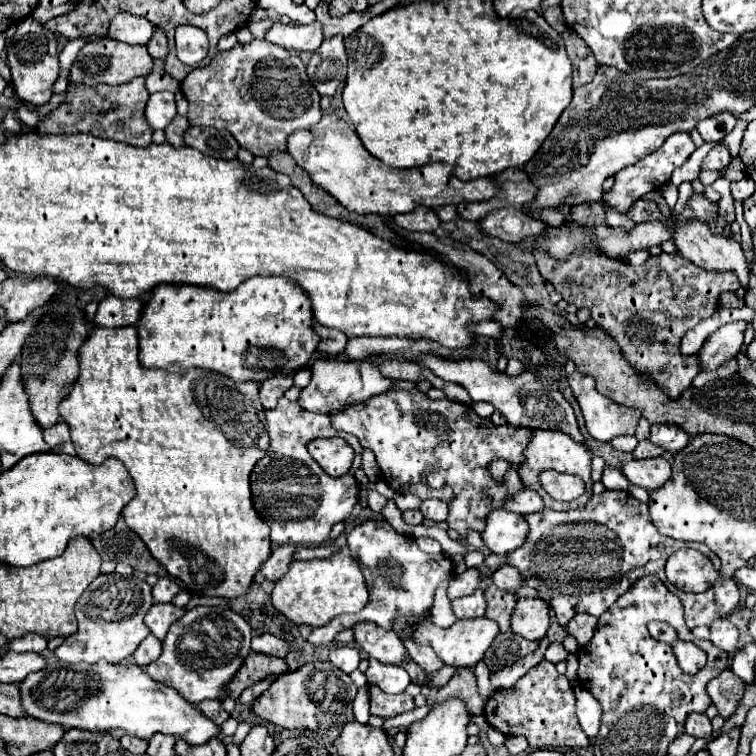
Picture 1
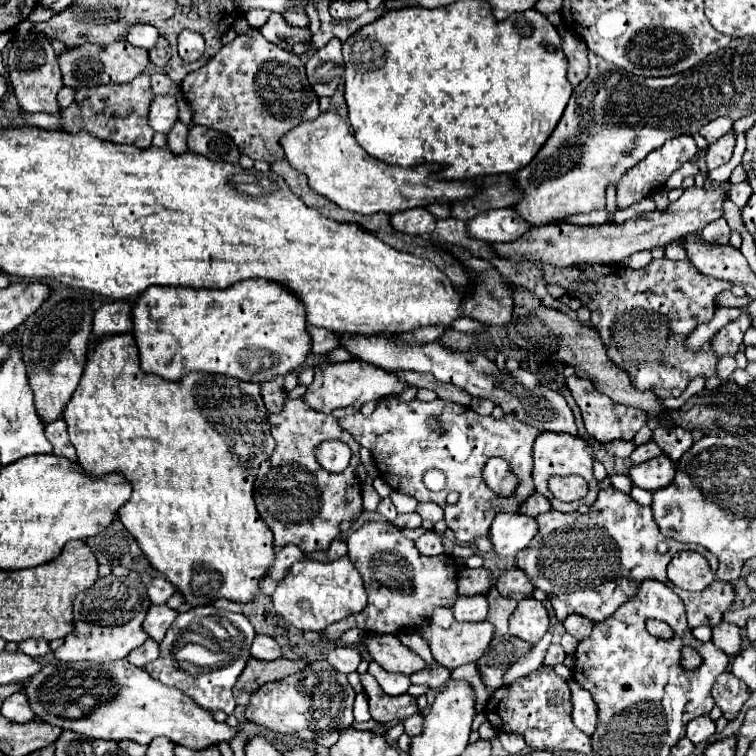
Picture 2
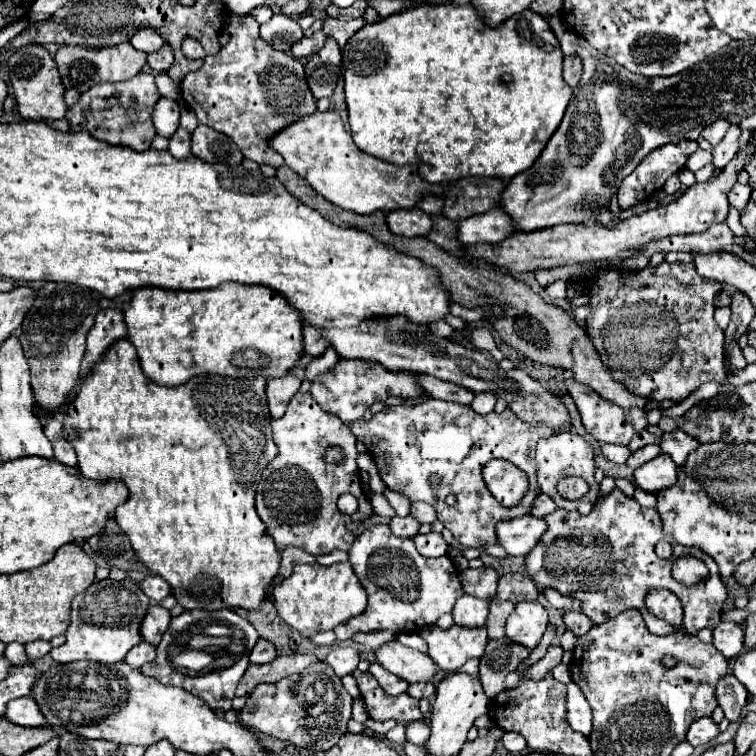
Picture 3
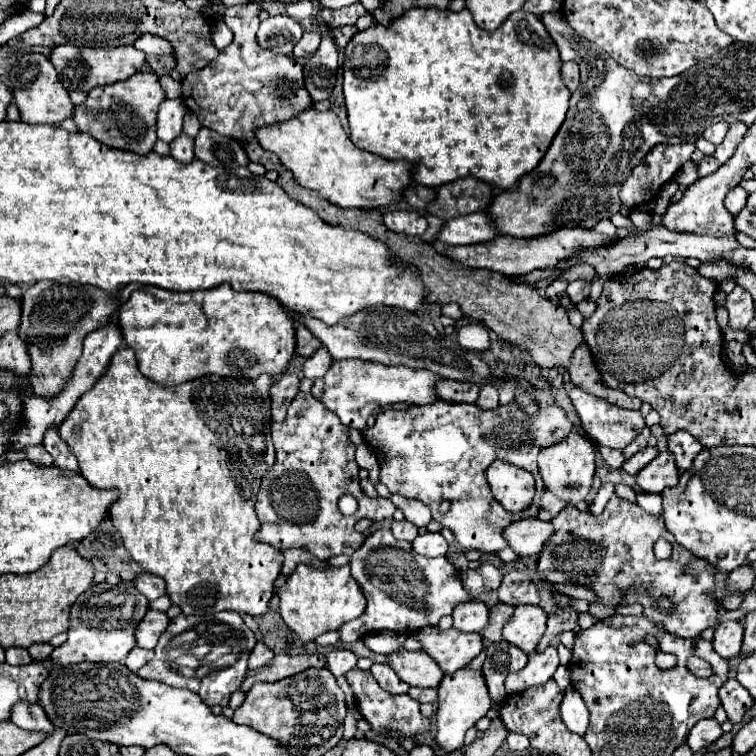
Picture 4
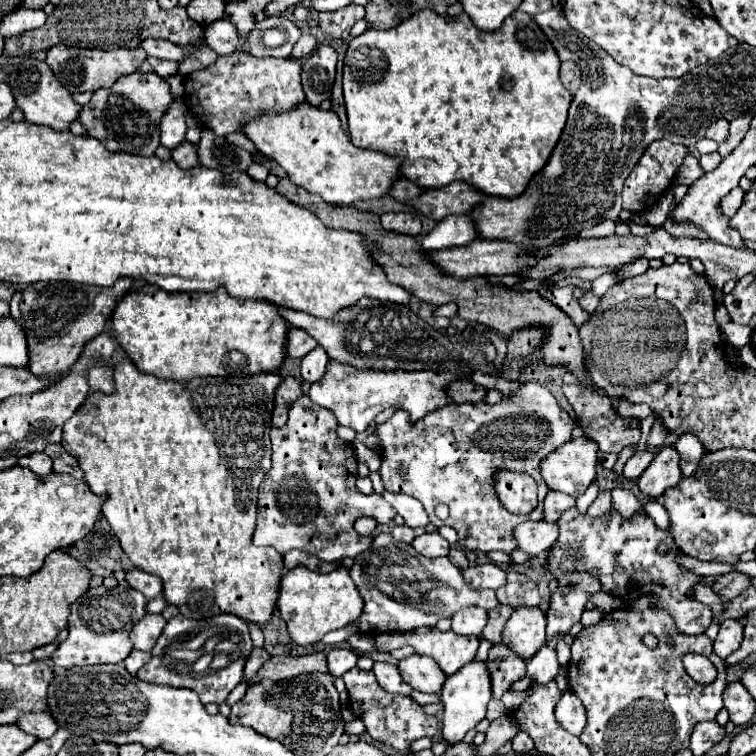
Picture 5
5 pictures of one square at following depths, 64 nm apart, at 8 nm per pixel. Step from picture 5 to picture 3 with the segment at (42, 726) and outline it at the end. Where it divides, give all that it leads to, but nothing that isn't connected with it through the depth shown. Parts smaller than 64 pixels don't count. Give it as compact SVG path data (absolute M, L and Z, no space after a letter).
M32 696L14 700L12 704L8 704L8 712L6 718L18 726L26 726L26 728L36 728L36 726L46 726L46 720L36 704L36 700Z

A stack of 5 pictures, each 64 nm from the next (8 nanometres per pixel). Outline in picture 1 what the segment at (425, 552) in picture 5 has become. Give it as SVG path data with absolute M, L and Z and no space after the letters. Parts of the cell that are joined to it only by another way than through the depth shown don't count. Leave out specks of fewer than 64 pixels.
M418 538L416 544L418 544L418 548L420 548L422 552L428 552L428 554L438 554L438 552L442 552L440 544L438 544L436 540L432 540L432 538Z

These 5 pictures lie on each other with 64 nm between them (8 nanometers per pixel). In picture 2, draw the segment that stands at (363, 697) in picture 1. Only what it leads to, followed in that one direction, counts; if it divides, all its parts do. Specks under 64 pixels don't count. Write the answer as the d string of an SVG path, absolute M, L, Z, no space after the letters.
M364 692L356 694L356 702L354 702L354 720L356 720L356 722L368 722L368 720L370 720L368 700L366 700Z

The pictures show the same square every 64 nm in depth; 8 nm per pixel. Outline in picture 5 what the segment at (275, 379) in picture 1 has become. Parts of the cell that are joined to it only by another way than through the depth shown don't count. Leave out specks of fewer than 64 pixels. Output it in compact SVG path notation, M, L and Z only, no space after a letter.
M284 378L280 388L276 390L276 404L274 404L274 412L272 412L272 426L274 428L282 428L286 424L288 410L300 396L302 396L300 380Z

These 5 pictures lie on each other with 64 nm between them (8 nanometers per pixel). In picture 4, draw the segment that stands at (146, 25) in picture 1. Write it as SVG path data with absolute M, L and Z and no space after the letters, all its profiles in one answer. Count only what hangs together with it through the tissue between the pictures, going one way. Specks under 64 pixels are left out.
M140 36L140 40L136 40L134 48L142 50L146 54L174 54L172 44L158 36Z

